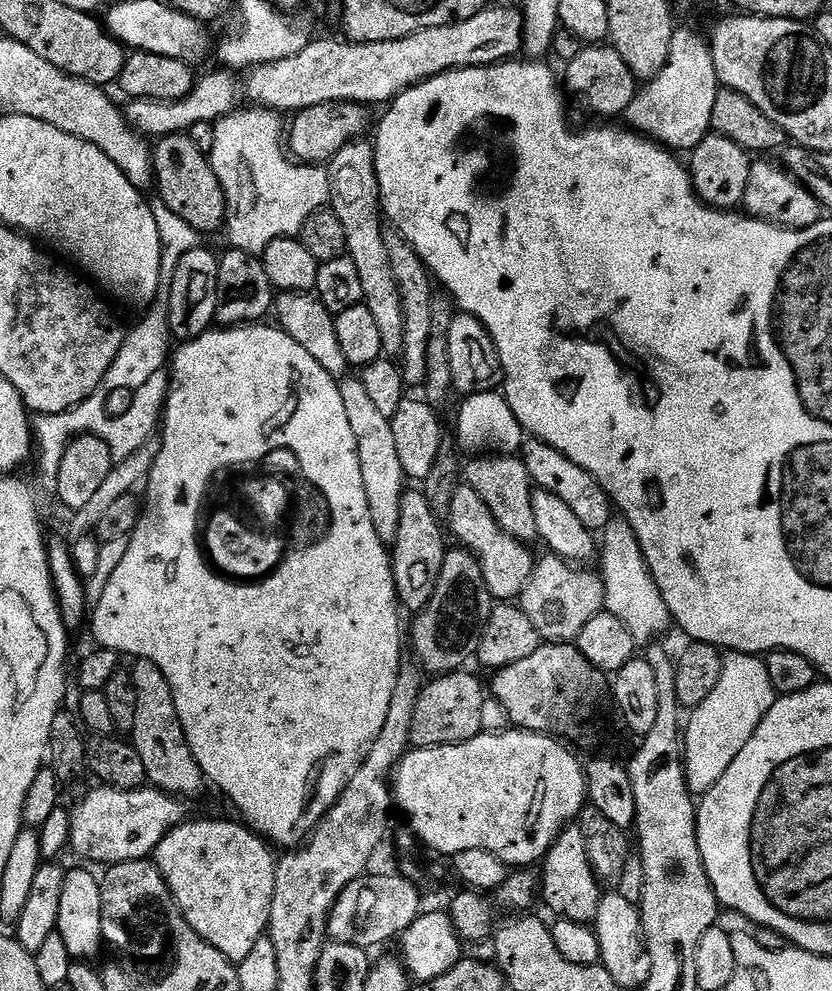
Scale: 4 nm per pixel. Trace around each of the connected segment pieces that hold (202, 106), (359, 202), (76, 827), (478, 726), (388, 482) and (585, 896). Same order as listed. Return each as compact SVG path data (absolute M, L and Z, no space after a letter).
M220 71L224 72L201 75L196 85L181 100L132 100L129 108L126 108L128 123L145 137L159 138L187 133L198 122L213 123L221 120L237 107L236 99L240 96L240 88L231 71Z
M361 138L342 146L342 150L328 161L330 211L338 214L338 222L342 222L342 230L346 230L346 254L354 262L358 279L362 281L362 302L370 314L374 314L385 353L396 358L404 348L404 315L398 286L394 282L394 270L390 270L390 258L386 255L386 220L382 215L376 153L373 145L366 141Z
M96 786L76 809L71 809L71 851L76 851L84 860L93 860L103 866L149 859L169 830L184 823L184 804L183 799L169 796L151 786L135 788L129 792Z
M469 670L446 672L429 679L420 691L418 706L414 706L414 726L410 726L412 748L437 748L458 746L470 742L470 738L482 733L482 702L486 688Z
M359 378L348 379L339 381L342 406L346 406L350 430L354 430L356 453L362 470L362 486L366 486L366 502L370 506L370 522L374 522L374 530L378 530L378 538L382 538L384 545L392 546L398 533L402 500L406 491L406 477L394 443L392 422L377 410Z
M579 826L565 827L560 837L552 843L552 849L542 861L544 873L538 876L538 892L544 896L544 904L553 912L553 917L591 925L598 914L602 897L602 885L590 866L590 854L586 850L586 834Z

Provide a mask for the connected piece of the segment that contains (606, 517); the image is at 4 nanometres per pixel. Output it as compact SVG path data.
M528 438L524 441L522 459L533 485L539 491L549 492L562 498L562 502L566 502L566 506L574 510L574 515L582 522L582 526L593 530L603 530L613 520L614 505L612 499L606 494L606 490L589 472L582 470L582 466L570 462L566 454L554 450L554 446L546 442Z

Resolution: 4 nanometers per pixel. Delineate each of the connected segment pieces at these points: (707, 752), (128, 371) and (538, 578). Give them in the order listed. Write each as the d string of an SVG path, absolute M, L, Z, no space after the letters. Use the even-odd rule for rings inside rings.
M733 652L724 656L722 678L718 686L697 708L691 709L686 727L682 732L684 749L684 773L688 779L689 789L707 790L730 770L730 762L742 754L742 746L750 742L754 730L766 718L770 706L778 699L778 693L766 674L766 666L759 655L746 652Z
M163 206L153 207L152 213L158 222L160 231L160 244L162 246L162 258L160 259L160 281L158 282L158 294L154 303L147 309L148 312L133 328L127 329L122 350L118 350L118 358L106 370L106 378L102 378L100 388L96 395L86 398L77 408L62 414L50 414L49 416L36 416L34 420L34 448L40 452L40 468L48 474L54 474L62 462L65 448L73 439L92 433L100 436L108 444L117 461L124 460L127 456L139 451L144 444L149 443L148 428L144 424L134 422L161 423L165 402L168 400L171 388L171 375L165 370L170 360L170 348L168 343L173 343L172 327L168 325L168 307L170 306L170 286L174 286L174 270L178 270L178 262L182 254L189 250L187 243L180 241L182 225L178 214L174 214L169 208ZM119 388L134 390L134 401L126 414L109 416L106 406L109 392ZM130 430L132 432L120 432Z
M544 554L535 561L530 582L518 597L518 607L530 618L530 626L538 630L541 641L553 644L575 642L582 626L590 622L604 607L604 580L599 571L587 572L587 567Z

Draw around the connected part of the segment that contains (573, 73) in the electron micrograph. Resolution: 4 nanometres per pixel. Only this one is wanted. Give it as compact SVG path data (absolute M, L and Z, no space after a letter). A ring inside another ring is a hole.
M603 43L581 47L578 58L567 61L565 68L568 69L565 70L564 76L562 72L562 84L567 95L570 100L572 95L574 103L584 104L588 112L620 118L630 106L630 102L634 102L638 91L636 75L630 70L630 66L626 66L622 54L618 54L614 47L605 46Z

